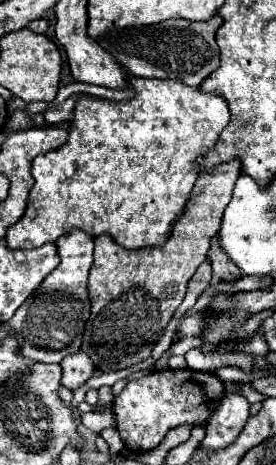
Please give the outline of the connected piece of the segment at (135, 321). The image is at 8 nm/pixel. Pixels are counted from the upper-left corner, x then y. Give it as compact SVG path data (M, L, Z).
M235 159L201 173L183 217L173 225L171 237L159 247L125 249L109 235L95 237L95 261L89 273L91 317L81 345L93 359L95 369L101 373L119 371L151 357L155 343L187 293L189 279L207 257L209 243L219 231L239 173L241 163Z

